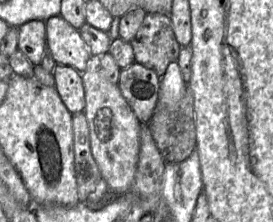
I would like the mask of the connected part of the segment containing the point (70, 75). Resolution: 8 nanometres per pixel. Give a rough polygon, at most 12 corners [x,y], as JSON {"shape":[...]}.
{"shape":[[54,68],[55,88],[71,114],[86,106],[82,72]]}

